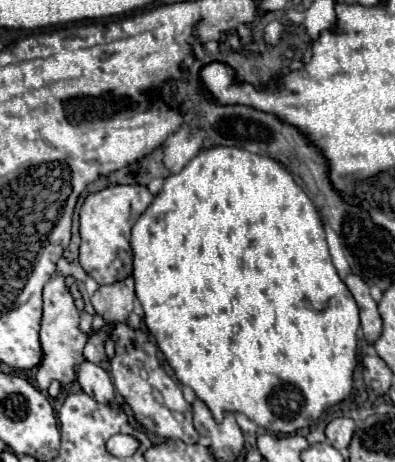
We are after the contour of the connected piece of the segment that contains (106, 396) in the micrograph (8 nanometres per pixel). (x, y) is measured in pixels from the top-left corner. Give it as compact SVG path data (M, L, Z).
M82 362L80 368L78 368L78 384L82 386L82 390L92 396L96 402L102 402L102 404L114 404L114 386L112 386L112 380L108 376L108 372L94 364L94 362Z

